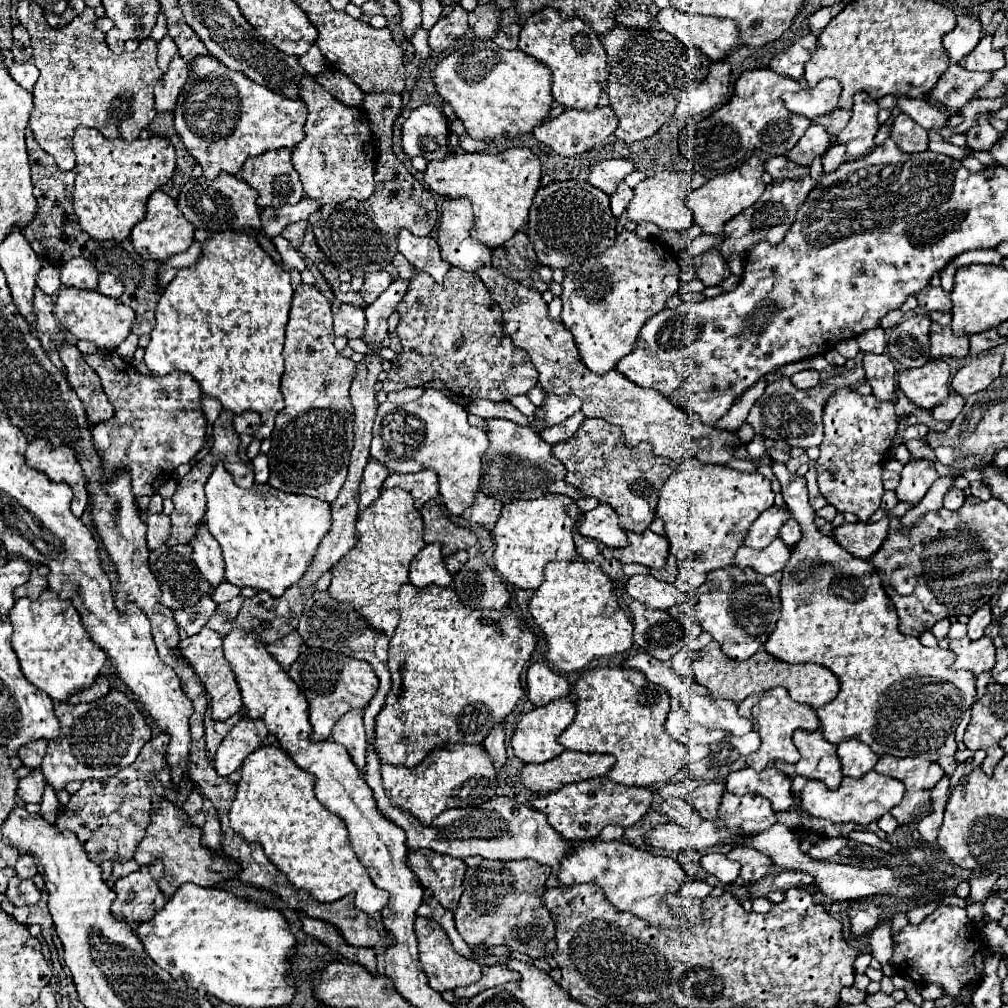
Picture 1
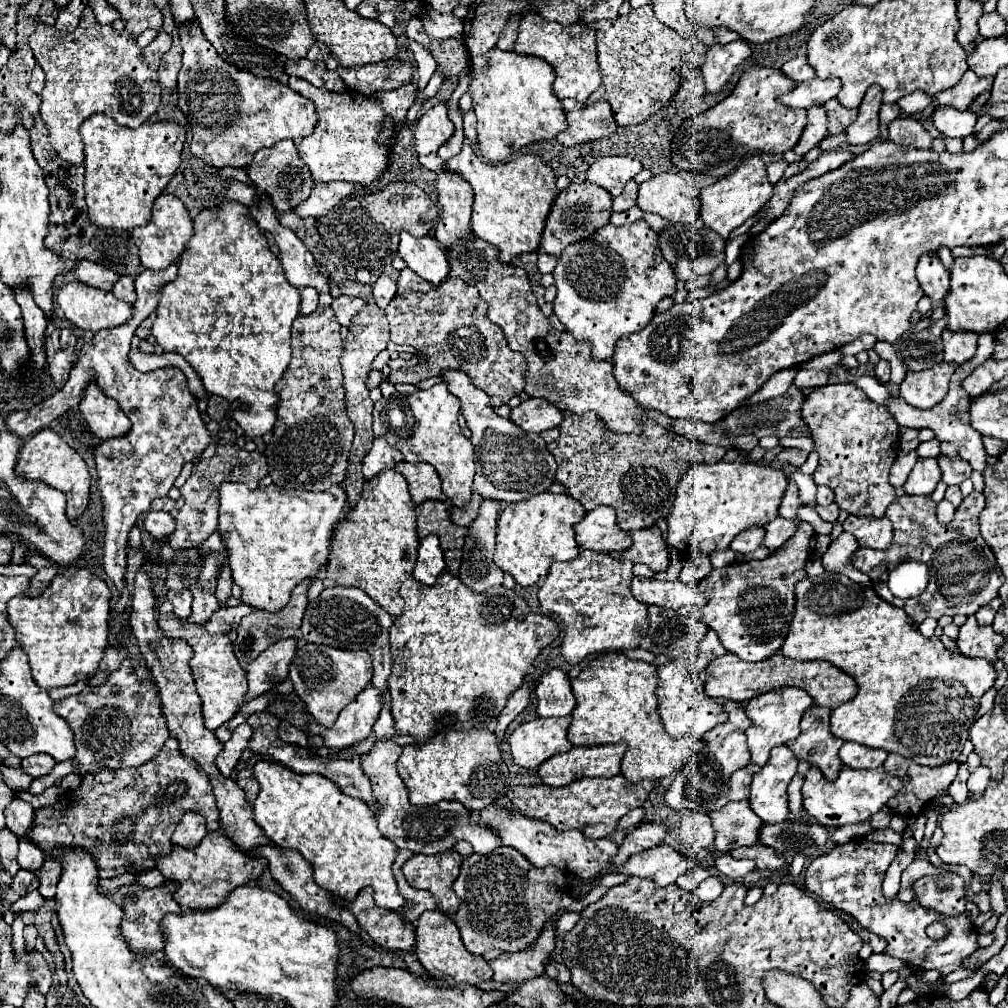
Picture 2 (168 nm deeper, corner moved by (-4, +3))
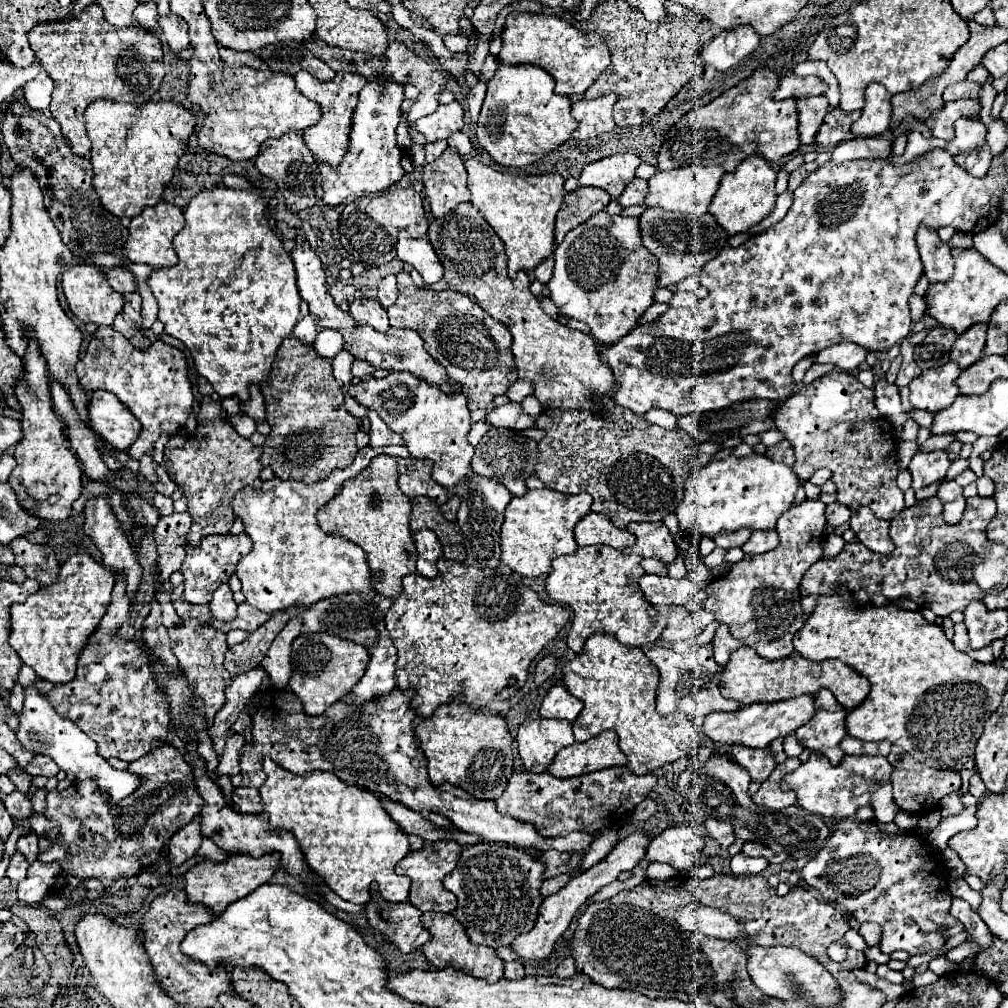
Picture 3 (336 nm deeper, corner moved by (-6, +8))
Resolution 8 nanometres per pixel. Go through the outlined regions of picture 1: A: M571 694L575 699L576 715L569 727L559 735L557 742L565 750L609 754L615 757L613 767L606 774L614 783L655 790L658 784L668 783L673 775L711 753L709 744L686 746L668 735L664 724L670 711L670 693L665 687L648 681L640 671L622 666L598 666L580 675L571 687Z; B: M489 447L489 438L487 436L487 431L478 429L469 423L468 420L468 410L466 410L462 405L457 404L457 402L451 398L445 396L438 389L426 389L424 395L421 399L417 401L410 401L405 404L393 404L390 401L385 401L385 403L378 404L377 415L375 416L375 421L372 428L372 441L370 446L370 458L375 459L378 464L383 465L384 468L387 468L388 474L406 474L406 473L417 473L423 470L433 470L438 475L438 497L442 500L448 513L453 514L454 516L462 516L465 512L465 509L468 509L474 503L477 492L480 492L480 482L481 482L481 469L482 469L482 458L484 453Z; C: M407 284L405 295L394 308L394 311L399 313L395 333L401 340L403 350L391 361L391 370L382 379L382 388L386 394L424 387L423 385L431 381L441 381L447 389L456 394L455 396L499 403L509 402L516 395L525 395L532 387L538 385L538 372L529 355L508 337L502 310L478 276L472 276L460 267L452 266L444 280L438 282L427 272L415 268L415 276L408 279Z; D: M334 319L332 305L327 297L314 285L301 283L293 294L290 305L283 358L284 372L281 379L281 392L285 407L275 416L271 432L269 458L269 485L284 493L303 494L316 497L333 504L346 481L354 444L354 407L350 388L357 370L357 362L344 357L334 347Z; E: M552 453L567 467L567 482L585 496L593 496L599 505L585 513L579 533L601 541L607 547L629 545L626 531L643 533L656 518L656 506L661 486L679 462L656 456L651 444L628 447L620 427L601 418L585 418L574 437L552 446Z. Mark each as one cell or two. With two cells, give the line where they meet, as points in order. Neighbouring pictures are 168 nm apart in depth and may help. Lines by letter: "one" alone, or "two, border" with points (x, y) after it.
A: one
B: one
C: one
D: one
E: two, border (599, 502), (606, 502), (616, 512), (618, 523), (625, 531)

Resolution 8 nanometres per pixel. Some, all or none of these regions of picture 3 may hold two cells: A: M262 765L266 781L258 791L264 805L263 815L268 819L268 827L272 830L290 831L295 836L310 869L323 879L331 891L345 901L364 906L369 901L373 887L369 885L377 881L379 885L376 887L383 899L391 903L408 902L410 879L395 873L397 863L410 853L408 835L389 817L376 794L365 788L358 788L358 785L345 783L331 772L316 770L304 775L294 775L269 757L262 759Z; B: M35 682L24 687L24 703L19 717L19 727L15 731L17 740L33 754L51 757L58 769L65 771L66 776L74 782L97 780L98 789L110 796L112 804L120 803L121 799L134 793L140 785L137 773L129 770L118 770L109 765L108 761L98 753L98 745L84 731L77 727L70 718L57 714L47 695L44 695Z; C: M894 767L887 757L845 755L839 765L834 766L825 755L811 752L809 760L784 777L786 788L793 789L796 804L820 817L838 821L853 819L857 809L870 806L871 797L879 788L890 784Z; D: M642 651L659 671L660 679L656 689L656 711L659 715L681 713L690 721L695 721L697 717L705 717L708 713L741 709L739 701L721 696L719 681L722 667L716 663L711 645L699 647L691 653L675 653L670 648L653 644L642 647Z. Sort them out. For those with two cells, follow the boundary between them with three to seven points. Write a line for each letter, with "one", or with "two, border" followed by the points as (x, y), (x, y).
A: one
B: one
C: one
D: one

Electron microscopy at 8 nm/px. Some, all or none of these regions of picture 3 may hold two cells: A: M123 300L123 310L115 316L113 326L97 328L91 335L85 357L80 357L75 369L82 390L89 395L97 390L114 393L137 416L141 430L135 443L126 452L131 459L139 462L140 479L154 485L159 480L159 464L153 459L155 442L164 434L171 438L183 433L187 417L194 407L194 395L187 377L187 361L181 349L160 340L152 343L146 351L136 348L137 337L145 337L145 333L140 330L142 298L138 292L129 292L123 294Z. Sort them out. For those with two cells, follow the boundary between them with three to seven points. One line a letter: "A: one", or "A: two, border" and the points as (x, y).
A: two, border (111, 326), (123, 335), (135, 346)

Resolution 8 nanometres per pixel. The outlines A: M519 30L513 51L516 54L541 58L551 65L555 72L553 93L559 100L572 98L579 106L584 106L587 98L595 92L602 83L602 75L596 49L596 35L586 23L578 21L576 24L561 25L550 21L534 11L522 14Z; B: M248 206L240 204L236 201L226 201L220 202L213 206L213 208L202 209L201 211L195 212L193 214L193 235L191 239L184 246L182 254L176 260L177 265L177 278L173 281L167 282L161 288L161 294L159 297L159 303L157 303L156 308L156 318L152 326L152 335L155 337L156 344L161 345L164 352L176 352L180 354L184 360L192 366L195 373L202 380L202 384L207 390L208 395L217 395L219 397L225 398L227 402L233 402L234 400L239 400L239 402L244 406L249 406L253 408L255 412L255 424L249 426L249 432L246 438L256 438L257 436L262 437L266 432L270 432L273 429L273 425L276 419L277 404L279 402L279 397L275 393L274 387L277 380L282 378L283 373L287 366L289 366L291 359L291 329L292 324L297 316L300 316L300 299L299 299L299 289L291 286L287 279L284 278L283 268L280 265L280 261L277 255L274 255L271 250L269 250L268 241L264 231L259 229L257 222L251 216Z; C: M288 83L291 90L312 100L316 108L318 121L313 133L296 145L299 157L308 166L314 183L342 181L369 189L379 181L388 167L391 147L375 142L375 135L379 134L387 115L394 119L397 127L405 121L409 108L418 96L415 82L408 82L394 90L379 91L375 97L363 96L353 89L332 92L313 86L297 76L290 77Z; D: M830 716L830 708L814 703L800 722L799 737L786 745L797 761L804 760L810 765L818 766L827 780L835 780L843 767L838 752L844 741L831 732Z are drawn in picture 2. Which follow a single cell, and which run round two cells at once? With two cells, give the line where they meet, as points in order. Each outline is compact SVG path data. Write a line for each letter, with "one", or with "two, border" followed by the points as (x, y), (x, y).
A: one
B: one
C: one
D: one

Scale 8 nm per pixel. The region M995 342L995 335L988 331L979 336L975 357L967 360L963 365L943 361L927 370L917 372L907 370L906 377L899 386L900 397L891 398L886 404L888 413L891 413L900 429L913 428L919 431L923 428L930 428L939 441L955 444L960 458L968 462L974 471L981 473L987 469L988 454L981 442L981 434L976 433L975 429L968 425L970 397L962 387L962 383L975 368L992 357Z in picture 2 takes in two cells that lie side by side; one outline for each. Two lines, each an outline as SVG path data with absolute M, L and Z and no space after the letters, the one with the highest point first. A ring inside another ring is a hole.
M991 331L979 336L975 357L967 360L963 365L956 365L956 370L952 375L950 389L946 398L933 408L915 408L911 405L907 405L907 402L900 397L891 398L886 404L888 413L891 413L892 418L897 422L898 426L900 426L900 429L913 428L919 431L923 428L930 428L939 441L946 441L953 445L955 444L959 450L958 454L960 458L963 459L963 461L968 462L968 465L971 465L971 468L974 471L981 473L987 469L988 462L986 459L988 454L986 454L985 448L983 447L984 445L981 442L981 434L976 433L975 429L972 429L972 427L968 425L970 397L967 395L967 391L962 387L962 383L975 368L978 368L979 365L984 364L986 360L989 360L992 357L993 351L995 350L995 342L996 337Z
M946 361L923 371L907 370L899 386L900 398L915 408L933 408L946 398L955 370L956 365Z

